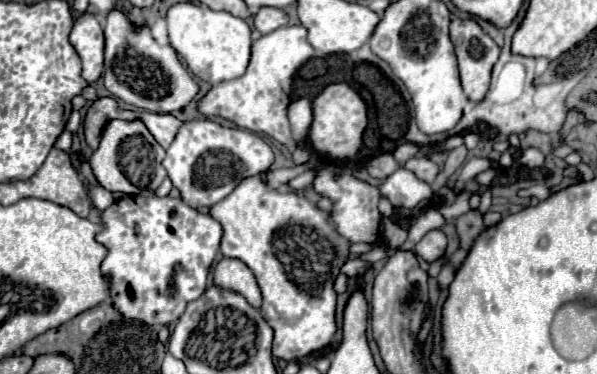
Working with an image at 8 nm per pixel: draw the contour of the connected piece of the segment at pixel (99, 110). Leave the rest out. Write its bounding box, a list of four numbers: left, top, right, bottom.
[84,96,138,148]

